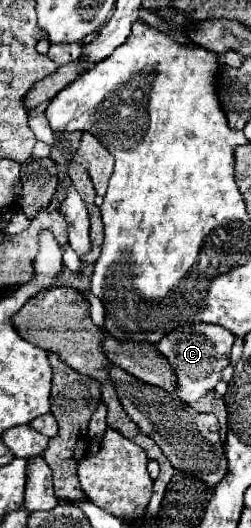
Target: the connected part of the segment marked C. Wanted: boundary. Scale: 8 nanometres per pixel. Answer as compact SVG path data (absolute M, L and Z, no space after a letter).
M193 323L193 325L181 325L175 331L167 333L157 349L167 357L167 361L173 365L173 371L177 375L177 395L183 401L195 401L201 395L205 395L205 385L215 385L219 381L219 373L229 363L229 353L233 347L233 333L209 323Z

